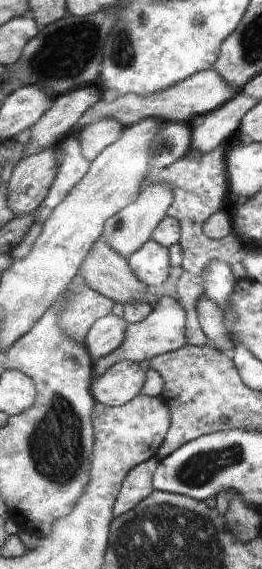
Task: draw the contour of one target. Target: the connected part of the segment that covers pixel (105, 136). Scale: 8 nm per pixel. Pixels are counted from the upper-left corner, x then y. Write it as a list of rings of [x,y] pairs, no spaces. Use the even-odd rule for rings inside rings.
[[[114,118],[104,119],[83,129],[78,138],[84,157],[90,162],[94,161],[111,143],[122,137],[123,129],[123,124]]]

